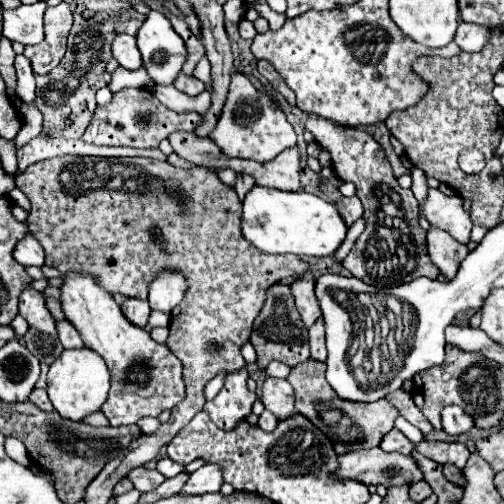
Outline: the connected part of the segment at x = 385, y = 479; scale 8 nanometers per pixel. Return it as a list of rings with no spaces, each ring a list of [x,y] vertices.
[[[372,448],[372,450],[358,450],[358,452],[348,452],[338,456],[340,468],[336,470],[336,478],[354,478],[362,484],[384,484],[388,486],[402,486],[402,484],[412,484],[422,480],[422,472],[418,470],[414,458],[402,456],[398,452],[384,452],[382,448]]]

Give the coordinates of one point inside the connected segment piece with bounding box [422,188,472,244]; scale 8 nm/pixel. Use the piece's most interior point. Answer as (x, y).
(446, 212)

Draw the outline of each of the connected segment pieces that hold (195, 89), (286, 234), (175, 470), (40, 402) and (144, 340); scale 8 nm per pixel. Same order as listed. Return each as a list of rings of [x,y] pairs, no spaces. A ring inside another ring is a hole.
[[[182,72],[178,74],[174,86],[176,86],[178,90],[182,90],[184,94],[188,94],[188,96],[196,96],[196,94],[204,92],[204,82],[200,82],[200,80],[194,78],[194,76],[186,76],[186,74],[182,74]]]
[[[254,184],[254,188],[244,196],[244,202],[242,202],[242,234],[252,246],[262,250],[264,254],[288,254],[288,252],[292,252],[298,256],[328,256],[328,254],[338,250],[342,240],[346,238],[346,230],[348,230],[348,226],[340,218],[336,206],[322,200],[316,194],[282,192],[282,190]]]
[[[162,458],[162,460],[158,460],[158,462],[156,462],[156,470],[158,470],[160,474],[164,474],[164,478],[172,478],[172,476],[180,474],[180,472],[182,472],[182,468],[184,468],[184,466],[174,464],[170,458]]]
[[[34,388],[34,390],[30,392],[30,400],[32,400],[40,410],[44,410],[44,412],[52,412],[52,410],[54,410],[54,406],[52,406],[52,402],[50,402],[50,398],[48,398],[48,394],[46,394],[44,388]]]
[[[64,272],[60,304],[66,320],[80,330],[84,346],[98,352],[112,374],[110,394],[102,408],[110,426],[136,424],[146,416],[156,418],[162,410],[174,408],[184,398],[182,362],[168,350],[166,344],[158,344],[146,328],[132,326],[132,322],[124,318],[114,296],[106,294],[96,278],[84,272]]]

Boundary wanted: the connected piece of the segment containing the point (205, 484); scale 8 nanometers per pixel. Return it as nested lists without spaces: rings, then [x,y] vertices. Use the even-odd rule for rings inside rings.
[[[204,464],[202,468],[198,468],[196,472],[192,472],[186,480],[186,484],[182,486],[180,494],[208,494],[208,492],[220,492],[222,486],[222,474],[218,470],[218,466],[210,466]]]

